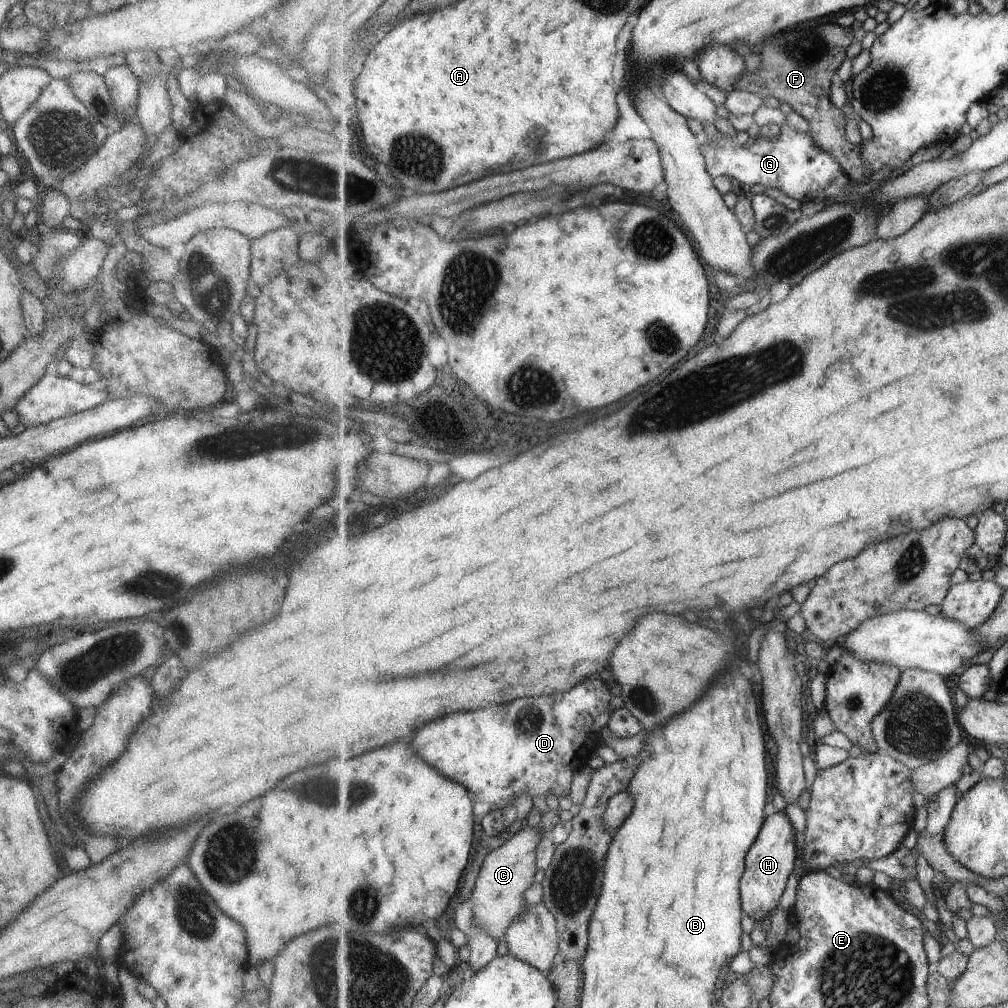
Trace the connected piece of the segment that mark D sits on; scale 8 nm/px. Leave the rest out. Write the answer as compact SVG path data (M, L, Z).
M606 675L601 677L589 678L575 687L575 690L567 692L565 696L543 696L543 698L523 698L523 700L515 700L511 704L503 704L503 712L501 706L499 708L487 708L487 710L477 710L477 712L457 712L455 716L447 716L447 720L439 720L439 724L429 724L427 728L423 728L423 732L417 734L417 738L409 744L411 750L415 750L421 758L436 768L440 773L445 776L461 783L470 792L470 797L475 799L475 802L486 802L491 810L504 809L509 806L515 799L521 795L528 793L533 798L541 797L547 798L554 794L556 798L567 796L571 794L571 782L575 772L583 770L589 764L591 756L600 745L600 733L605 726L610 723L611 717L615 714L615 695L611 693L611 680Z

